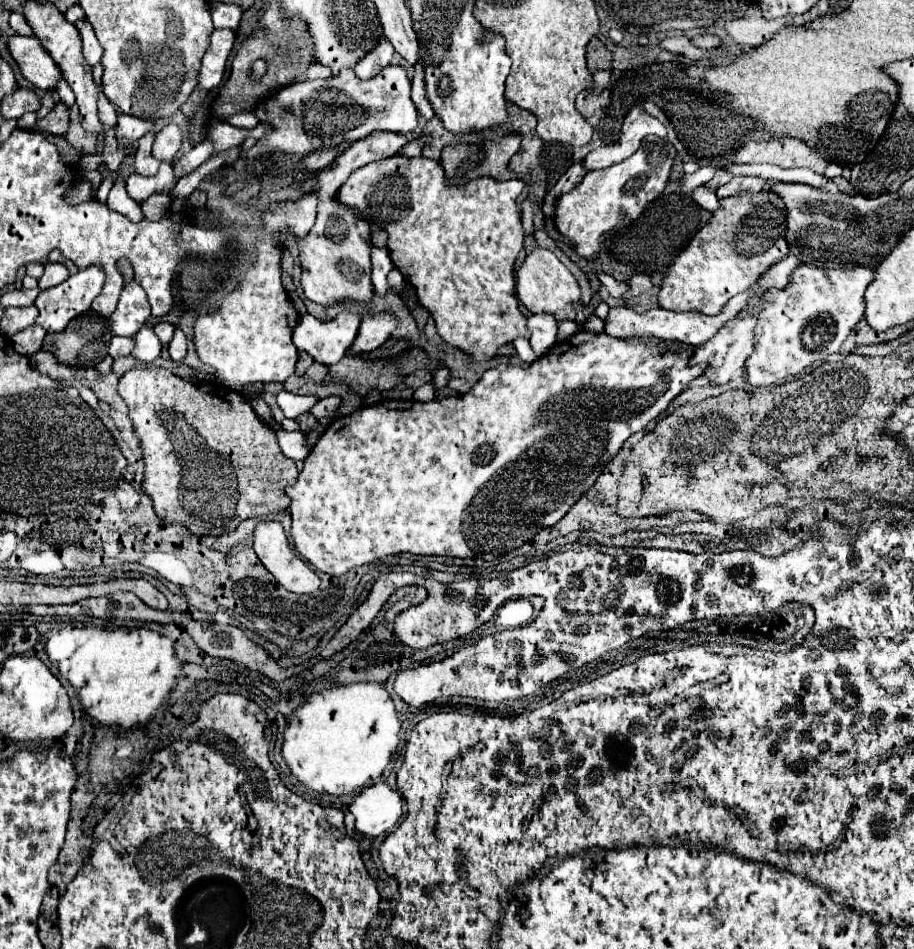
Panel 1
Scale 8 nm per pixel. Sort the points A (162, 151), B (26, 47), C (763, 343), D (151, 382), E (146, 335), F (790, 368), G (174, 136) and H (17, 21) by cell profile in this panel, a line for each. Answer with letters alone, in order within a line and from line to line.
A G
B
C F
D
E
H

